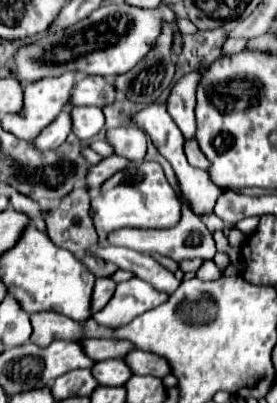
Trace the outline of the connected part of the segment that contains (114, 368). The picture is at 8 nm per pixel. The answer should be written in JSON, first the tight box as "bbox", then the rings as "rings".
{"bbox":[92,359,130,387],"rings":[[[106,359],[106,361],[98,361],[92,367],[92,375],[100,385],[114,385],[120,387],[126,383],[126,379],[130,379],[130,369],[122,359]]]}

